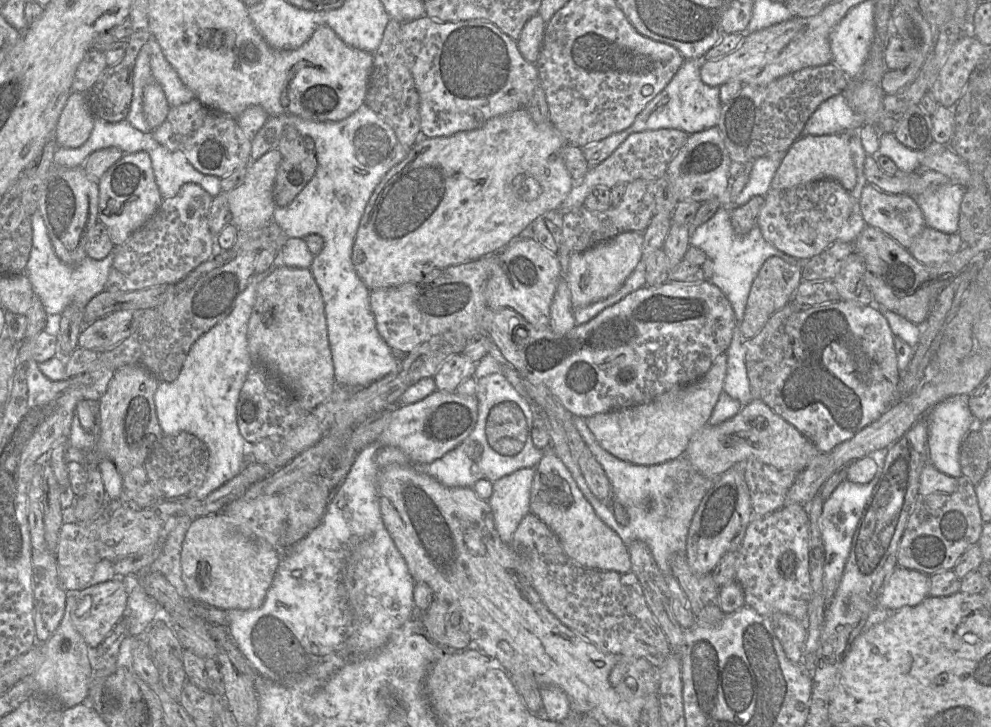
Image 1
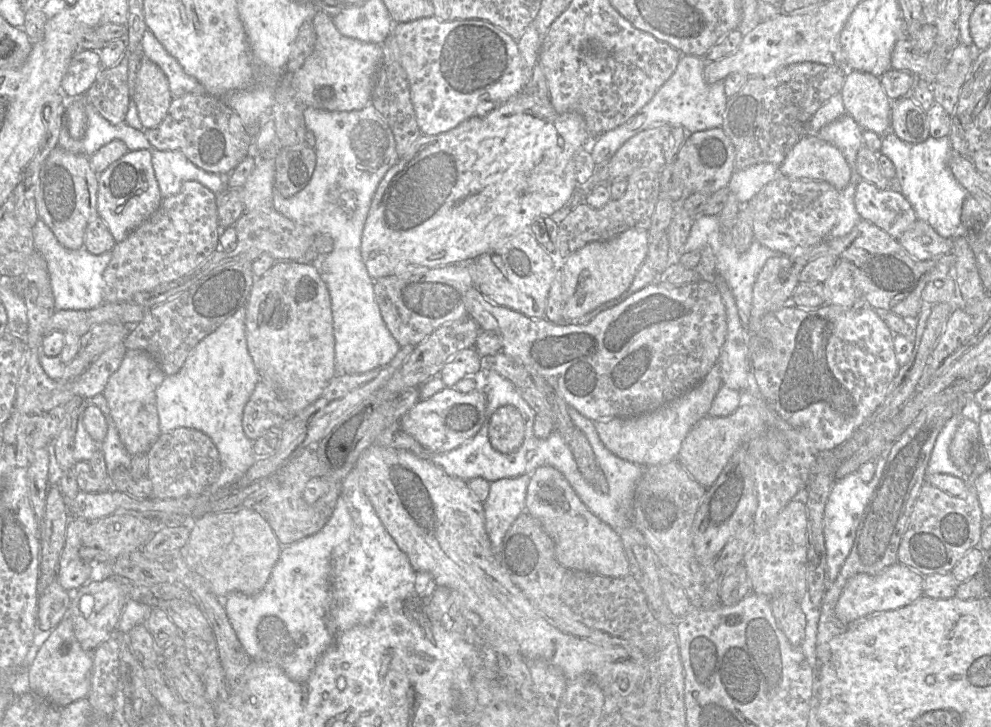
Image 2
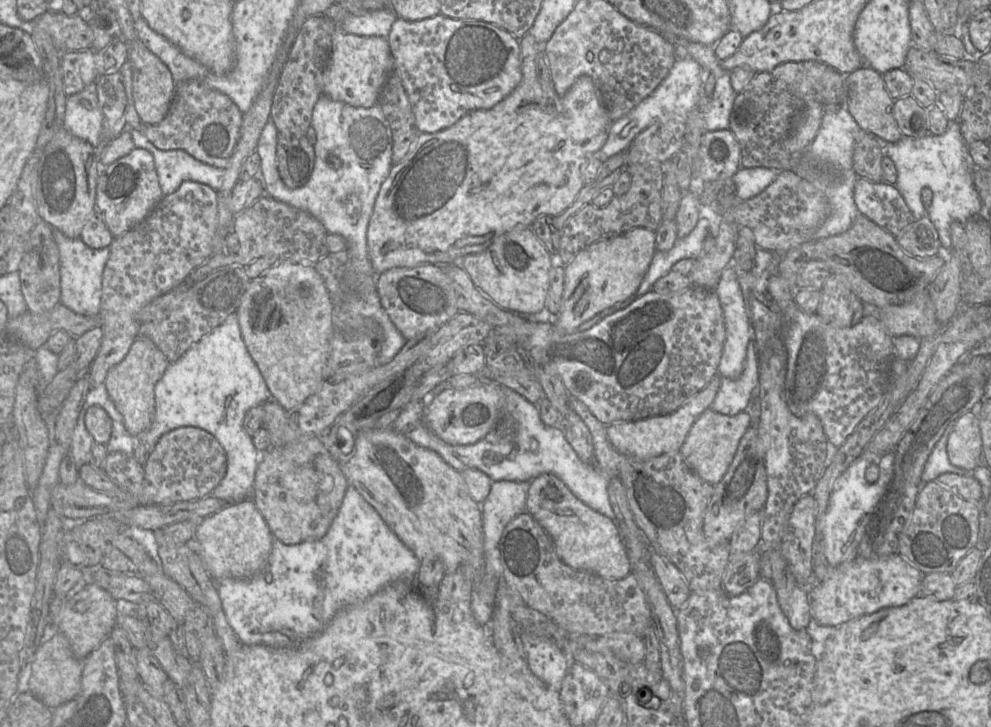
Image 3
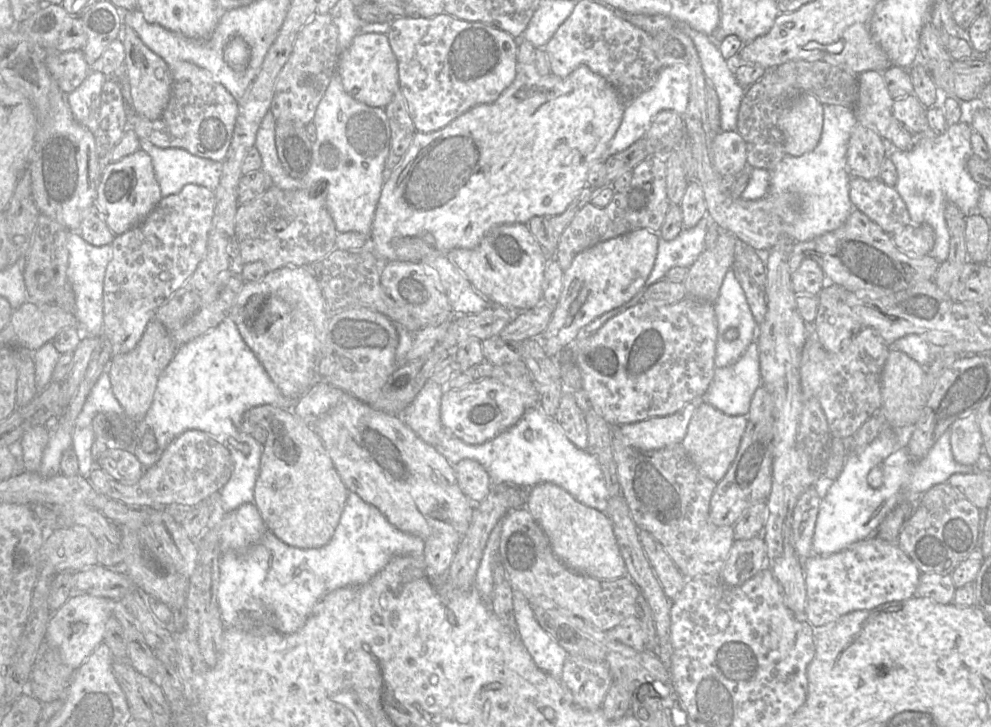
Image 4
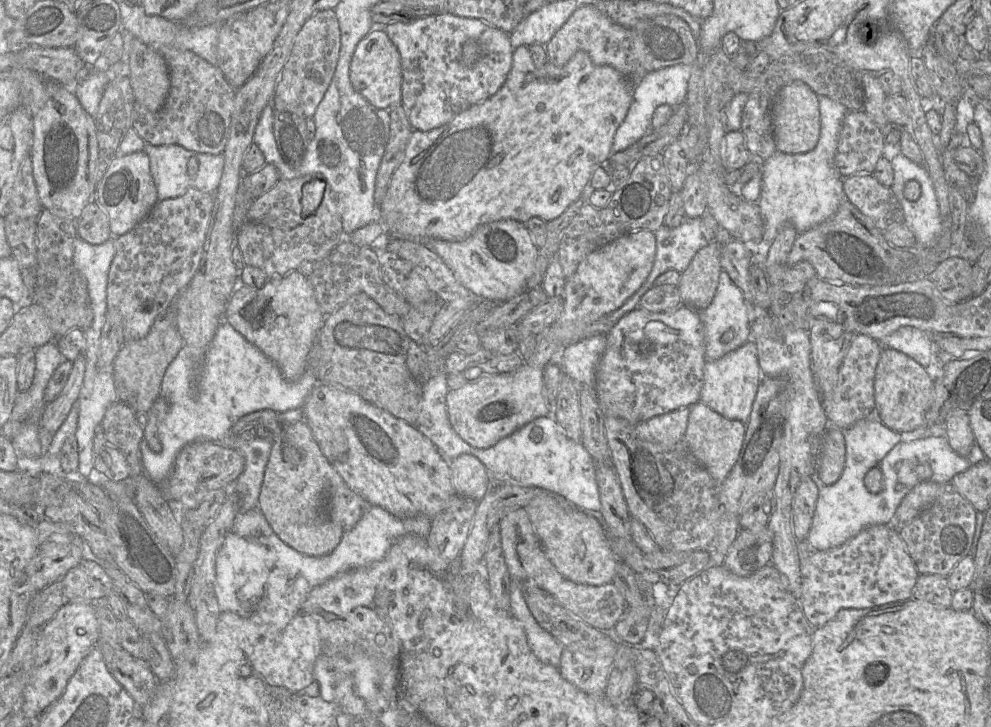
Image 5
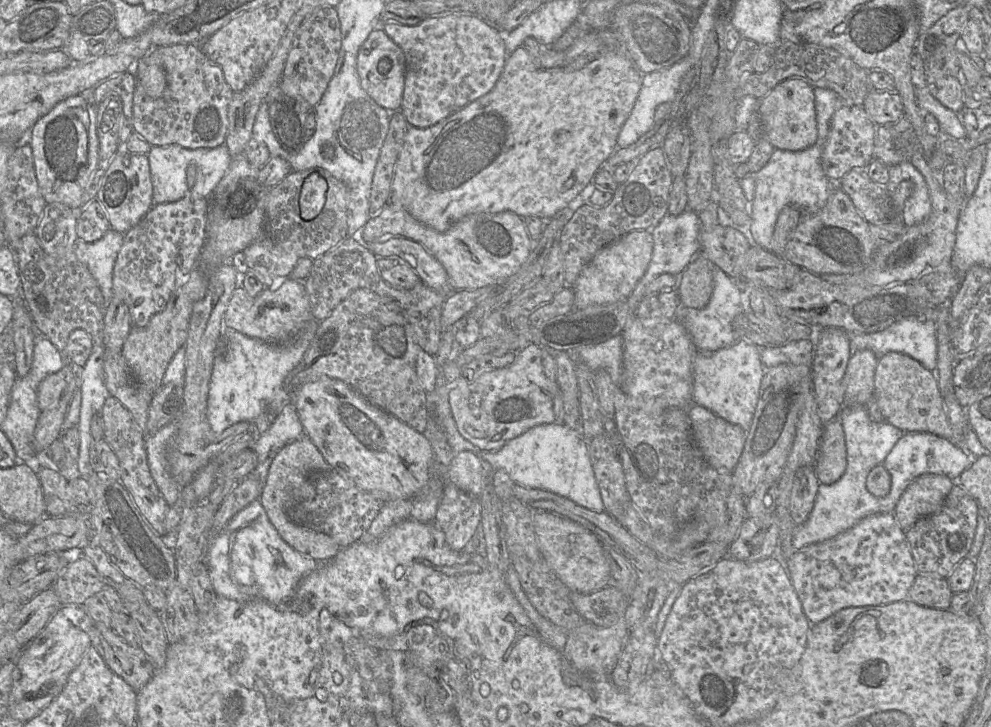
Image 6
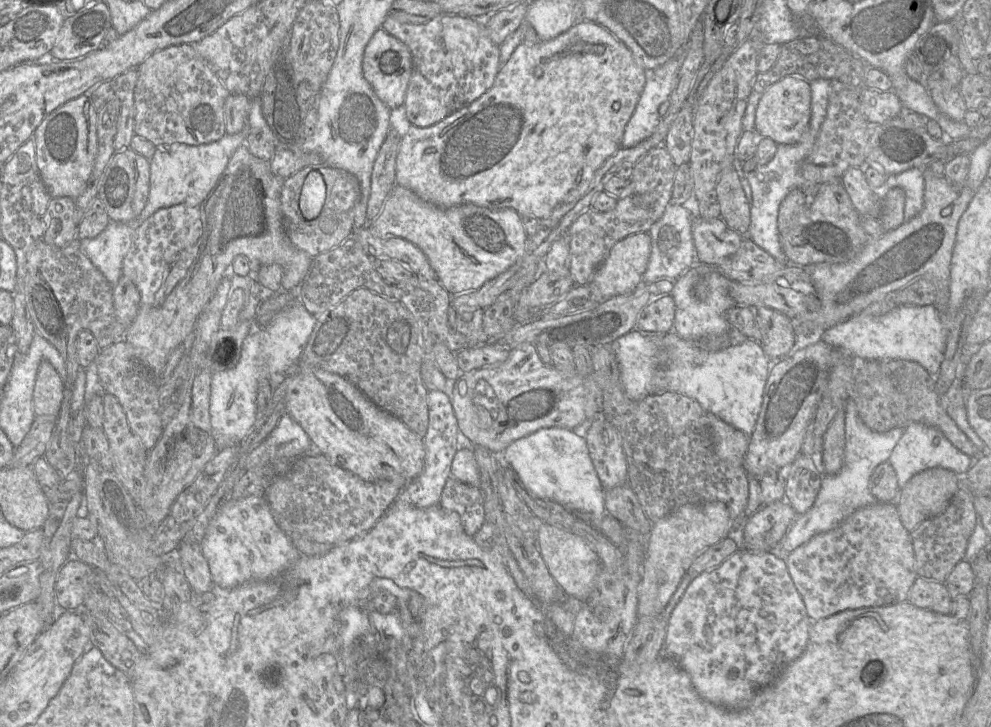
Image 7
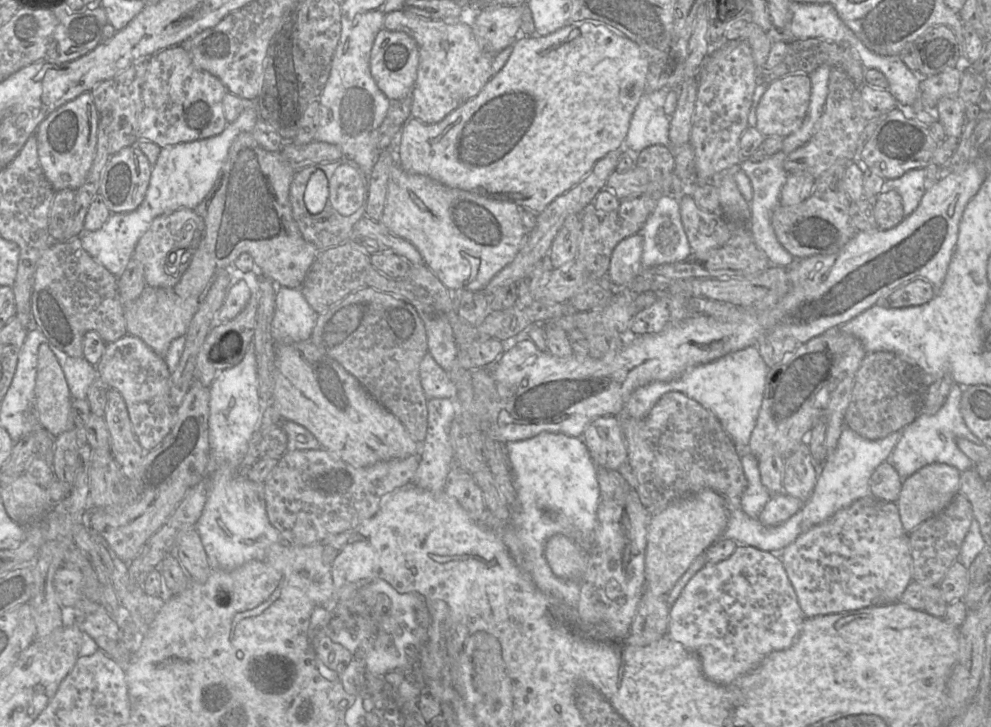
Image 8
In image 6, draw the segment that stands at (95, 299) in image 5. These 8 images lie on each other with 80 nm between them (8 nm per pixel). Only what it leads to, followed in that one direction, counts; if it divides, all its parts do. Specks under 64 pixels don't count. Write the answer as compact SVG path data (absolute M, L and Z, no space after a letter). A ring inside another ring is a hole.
M109 229L95 242L77 239L74 246L77 259L88 268L99 285L105 308L113 297L113 268L123 240L123 233Z

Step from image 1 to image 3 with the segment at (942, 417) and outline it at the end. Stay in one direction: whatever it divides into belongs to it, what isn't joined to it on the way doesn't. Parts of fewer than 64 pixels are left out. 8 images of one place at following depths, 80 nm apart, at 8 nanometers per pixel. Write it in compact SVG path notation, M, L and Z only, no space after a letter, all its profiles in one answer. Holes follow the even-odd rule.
M951 423L944 431L940 440L932 450L921 476L921 484L935 481L938 476L944 473L954 473L960 476L972 476L973 471L958 468L951 464L947 453L947 442L953 430L954 423Z

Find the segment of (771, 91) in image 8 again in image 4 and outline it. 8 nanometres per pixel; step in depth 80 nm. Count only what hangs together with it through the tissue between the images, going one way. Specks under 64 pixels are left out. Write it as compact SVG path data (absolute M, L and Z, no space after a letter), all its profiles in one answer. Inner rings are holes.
M802 92L782 109L778 122L786 155L801 156L819 143L823 126L823 105L811 93Z

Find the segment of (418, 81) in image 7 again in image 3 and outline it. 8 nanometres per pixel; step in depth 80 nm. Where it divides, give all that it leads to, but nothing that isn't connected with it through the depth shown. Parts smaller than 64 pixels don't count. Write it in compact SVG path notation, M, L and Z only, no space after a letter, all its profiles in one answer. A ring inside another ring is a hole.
M443 14L417 21L397 17L387 40L394 58L394 71L402 80L419 134L439 132L472 111L493 108L522 80L519 40L490 22L453 19Z

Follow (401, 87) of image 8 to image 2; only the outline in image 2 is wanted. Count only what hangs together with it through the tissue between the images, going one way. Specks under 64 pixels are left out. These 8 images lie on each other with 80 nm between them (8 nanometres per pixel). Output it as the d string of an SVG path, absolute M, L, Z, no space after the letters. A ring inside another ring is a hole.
M317 11L313 20L316 41L312 53L293 74L293 87L306 108L329 112L362 110L371 103L376 73L383 56L382 44L343 36L332 18Z

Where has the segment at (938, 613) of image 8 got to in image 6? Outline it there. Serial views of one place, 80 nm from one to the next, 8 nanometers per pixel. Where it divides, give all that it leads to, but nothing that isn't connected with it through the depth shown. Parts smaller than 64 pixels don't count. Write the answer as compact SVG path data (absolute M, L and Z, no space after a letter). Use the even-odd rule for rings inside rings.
M918 573L909 590L909 599L924 607L947 610L953 594L947 578Z

